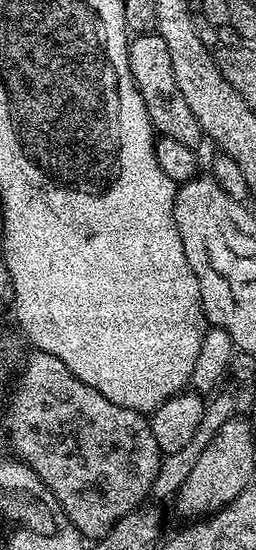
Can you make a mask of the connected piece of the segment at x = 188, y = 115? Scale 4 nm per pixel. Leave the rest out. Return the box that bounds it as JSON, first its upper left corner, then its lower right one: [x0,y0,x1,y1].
[128,32,202,149]

